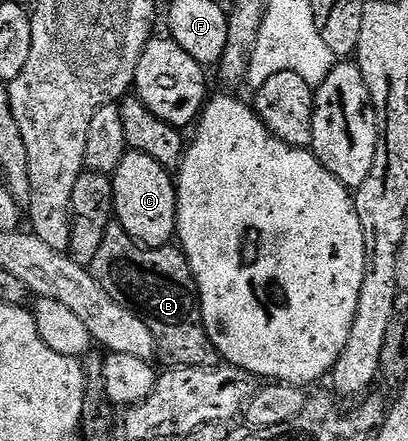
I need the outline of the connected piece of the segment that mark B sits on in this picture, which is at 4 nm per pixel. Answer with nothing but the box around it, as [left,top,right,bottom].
[89,223,220,369]

